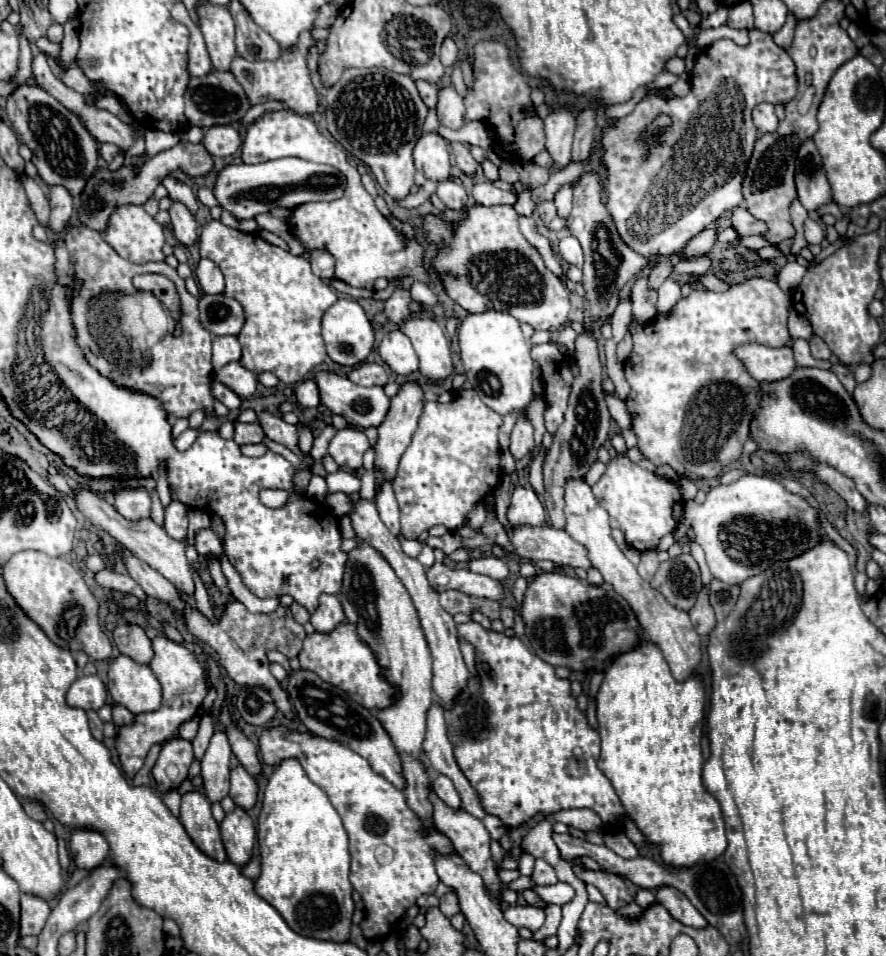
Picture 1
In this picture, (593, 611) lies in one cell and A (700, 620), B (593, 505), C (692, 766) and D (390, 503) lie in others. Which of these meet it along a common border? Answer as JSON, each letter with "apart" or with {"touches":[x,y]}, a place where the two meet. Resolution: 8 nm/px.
{"A":"apart","B":{"touches":[631,609]},"C":{"touches":[621,652]},"D":"apart"}

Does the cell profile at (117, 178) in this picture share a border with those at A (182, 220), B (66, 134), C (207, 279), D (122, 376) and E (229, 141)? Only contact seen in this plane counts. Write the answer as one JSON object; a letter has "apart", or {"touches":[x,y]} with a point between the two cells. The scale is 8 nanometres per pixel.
{"A":"apart","B":{"touches":[86,181]},"C":"apart","D":{"touches":[90,228]},"E":{"touches":[206,149]}}

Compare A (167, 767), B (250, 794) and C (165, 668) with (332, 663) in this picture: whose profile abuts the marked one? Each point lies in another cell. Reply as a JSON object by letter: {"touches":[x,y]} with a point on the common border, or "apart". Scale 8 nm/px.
{"A":"apart","B":"apart","C":"apart"}

